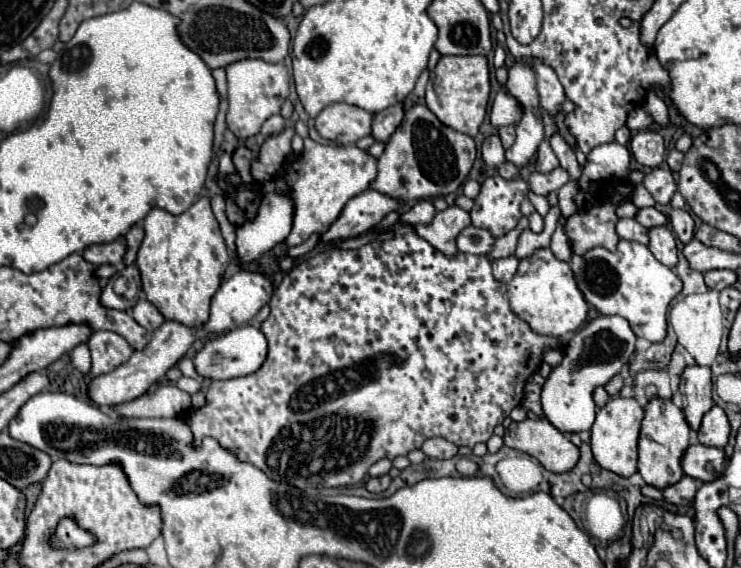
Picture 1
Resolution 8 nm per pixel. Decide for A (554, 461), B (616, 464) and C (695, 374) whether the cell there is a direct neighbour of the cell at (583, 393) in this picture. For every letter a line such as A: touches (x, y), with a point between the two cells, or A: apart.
A: touches (556, 427)
B: touches (594, 419)
C: apart

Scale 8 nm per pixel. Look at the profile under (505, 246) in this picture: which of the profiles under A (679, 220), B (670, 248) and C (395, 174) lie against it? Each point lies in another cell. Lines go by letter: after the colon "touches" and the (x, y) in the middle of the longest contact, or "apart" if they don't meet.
A: apart
B: apart
C: apart

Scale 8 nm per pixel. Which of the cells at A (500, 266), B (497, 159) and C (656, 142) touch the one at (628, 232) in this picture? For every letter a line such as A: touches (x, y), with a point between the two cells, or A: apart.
A: apart
B: apart
C: apart

